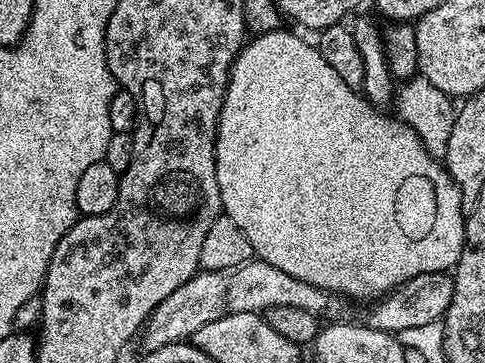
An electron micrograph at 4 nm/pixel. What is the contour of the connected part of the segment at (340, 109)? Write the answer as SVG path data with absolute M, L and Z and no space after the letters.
M285 31L254 35L242 47L229 71L229 89L223 98L215 141L215 174L224 215L229 216L239 230L243 230L256 259L284 270L291 274L291 278L299 278L299 282L311 282L311 286L327 288L341 298L354 296L357 300L373 302L419 274L452 269L465 245L466 213L461 206L459 190L444 163L427 152L415 130L404 121L393 114L384 116L385 112L374 107L358 89L347 86L347 82L343 82L343 78L339 78L339 74L327 66L327 58L323 58L321 51L310 41L308 44Z

